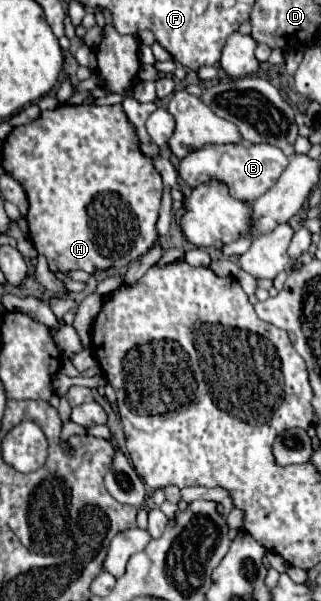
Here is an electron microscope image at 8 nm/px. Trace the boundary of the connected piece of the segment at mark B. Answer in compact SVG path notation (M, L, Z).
M205 144L193 152L189 152L185 158L179 160L177 172L179 178L189 188L197 188L199 184L207 184L213 178L227 184L229 194L241 202L253 202L261 194L265 194L283 174L287 166L287 156L271 144Z

